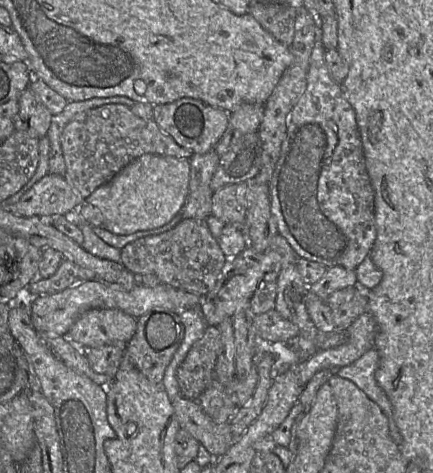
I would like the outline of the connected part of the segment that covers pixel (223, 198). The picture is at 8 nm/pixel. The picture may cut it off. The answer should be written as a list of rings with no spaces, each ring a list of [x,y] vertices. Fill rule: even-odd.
[[[247,183],[225,185],[215,191],[212,197],[211,215],[225,224],[246,221],[248,190]]]

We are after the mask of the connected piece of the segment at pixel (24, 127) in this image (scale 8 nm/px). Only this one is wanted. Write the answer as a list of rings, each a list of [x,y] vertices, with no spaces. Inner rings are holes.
[[[28,87],[19,97],[19,112],[14,120],[16,130],[24,131],[32,137],[46,136],[51,124],[52,114]]]

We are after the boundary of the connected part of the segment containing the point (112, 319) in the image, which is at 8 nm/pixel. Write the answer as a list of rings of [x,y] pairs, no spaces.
[[[90,309],[71,326],[67,338],[81,350],[123,345],[135,334],[137,319],[115,309]]]

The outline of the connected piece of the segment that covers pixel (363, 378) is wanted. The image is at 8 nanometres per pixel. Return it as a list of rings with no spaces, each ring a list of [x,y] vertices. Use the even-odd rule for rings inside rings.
[[[372,348],[352,364],[337,369],[335,374],[353,382],[368,398],[381,408],[388,419],[390,436],[394,443],[400,446],[403,438],[394,421],[391,403],[375,379],[379,360],[380,357],[377,349]]]

